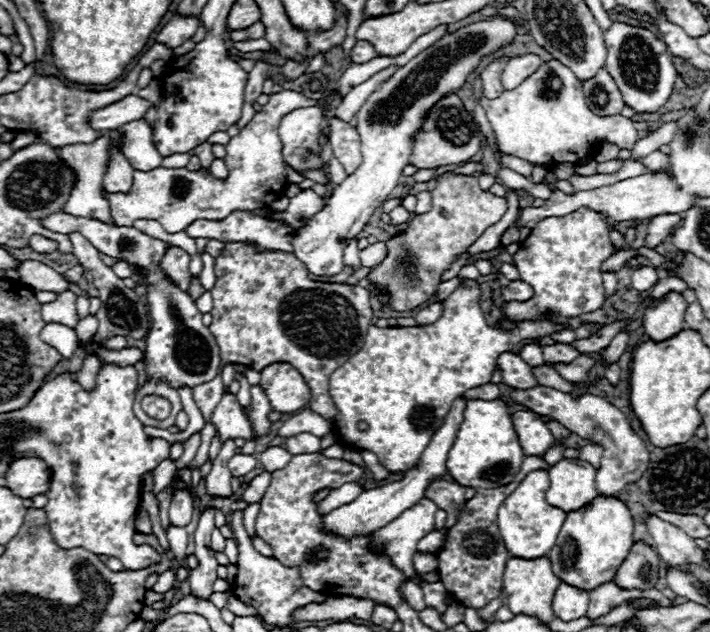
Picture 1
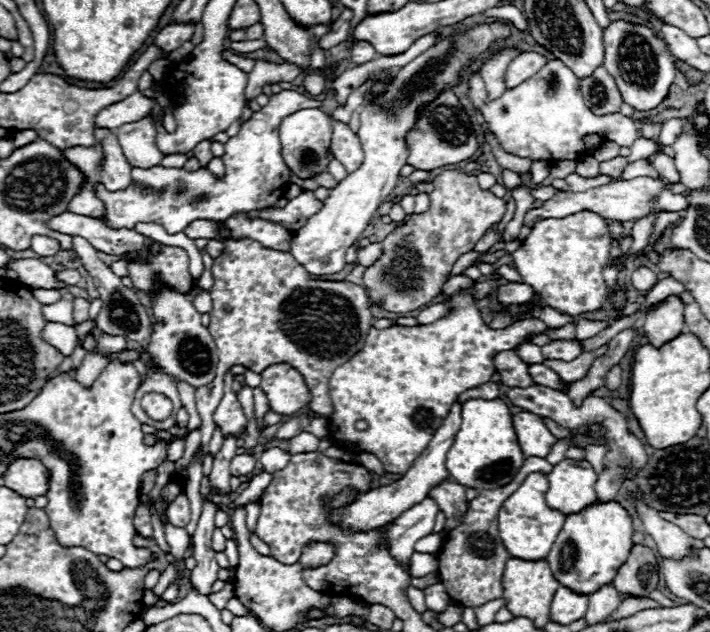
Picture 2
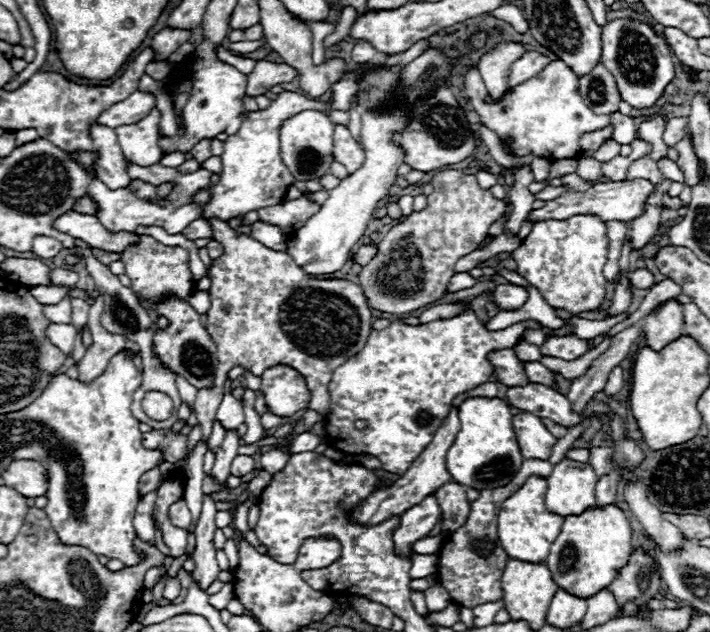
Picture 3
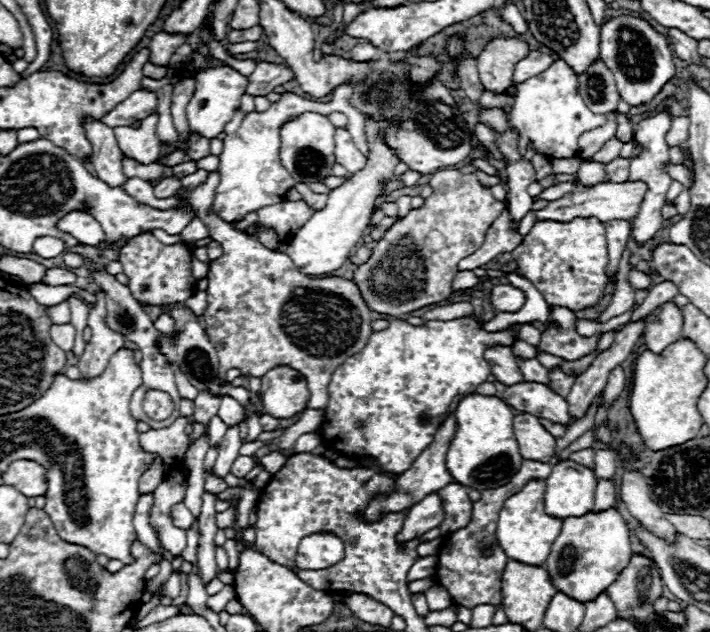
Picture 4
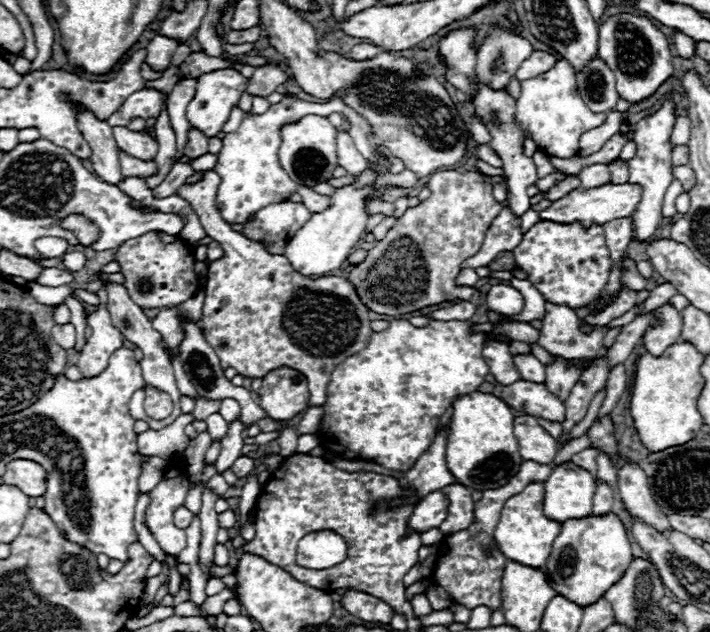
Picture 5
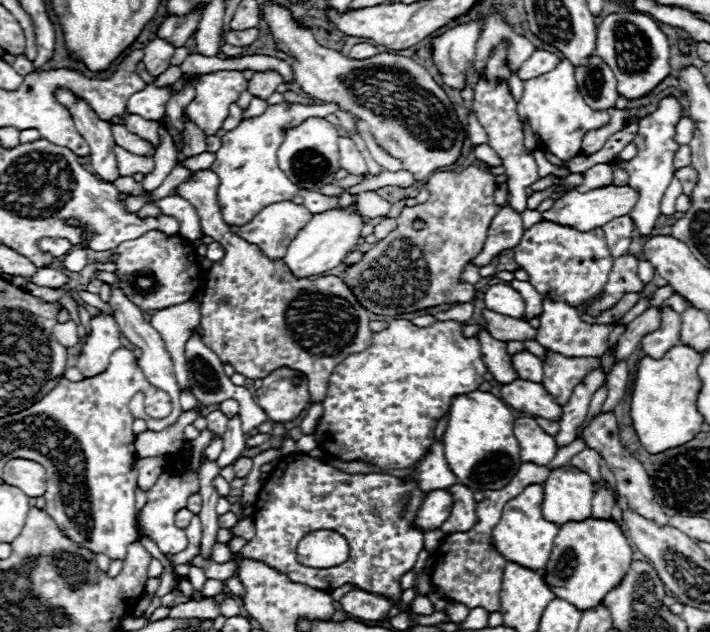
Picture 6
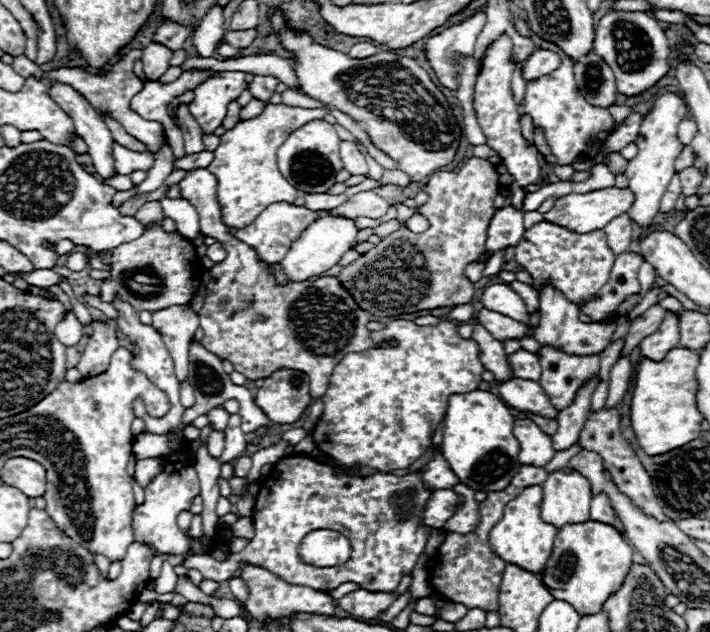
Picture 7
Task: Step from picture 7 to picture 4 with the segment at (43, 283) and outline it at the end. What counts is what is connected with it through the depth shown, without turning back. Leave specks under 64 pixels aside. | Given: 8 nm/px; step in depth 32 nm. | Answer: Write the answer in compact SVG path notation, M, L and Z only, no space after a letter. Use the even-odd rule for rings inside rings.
M50 268L46 272L46 284L48 286L64 286L64 284L74 284L76 282L76 274L64 268Z

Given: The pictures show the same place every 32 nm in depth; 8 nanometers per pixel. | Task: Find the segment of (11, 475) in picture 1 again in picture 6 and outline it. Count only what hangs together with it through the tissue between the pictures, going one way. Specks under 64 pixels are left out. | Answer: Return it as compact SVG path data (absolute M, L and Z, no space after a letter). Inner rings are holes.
M14 458L4 466L2 480L10 486L20 488L26 496L38 498L46 492L46 470L26 458Z

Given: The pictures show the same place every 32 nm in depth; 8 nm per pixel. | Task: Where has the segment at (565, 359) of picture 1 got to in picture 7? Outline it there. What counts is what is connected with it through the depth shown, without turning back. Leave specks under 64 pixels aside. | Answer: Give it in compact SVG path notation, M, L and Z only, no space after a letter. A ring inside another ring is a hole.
M552 286L540 292L540 324L536 328L536 340L544 346L554 346L566 354L602 354L610 344L614 322L608 324L586 324L578 320L578 306L568 302Z

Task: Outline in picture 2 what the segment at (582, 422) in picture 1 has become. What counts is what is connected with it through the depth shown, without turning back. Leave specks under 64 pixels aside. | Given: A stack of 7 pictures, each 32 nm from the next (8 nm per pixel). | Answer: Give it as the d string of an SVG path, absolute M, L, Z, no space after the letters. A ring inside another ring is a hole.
M534 384L530 388L512 388L506 396L514 406L532 410L534 414L540 414L542 418L560 422L560 426L564 426L568 430L576 430L582 436L588 432L588 428L592 424L598 424L600 428L604 428L604 446L608 448L608 452L604 456L604 472L600 472L596 478L596 494L600 500L614 500L620 486L626 480L632 480L648 462L644 442L640 438L636 438L634 434L630 434L624 414L614 410L606 400L602 400L598 396L588 396L588 398L584 398L582 406L576 406L568 394L564 394L560 390L552 390L548 386L540 386L540 384Z

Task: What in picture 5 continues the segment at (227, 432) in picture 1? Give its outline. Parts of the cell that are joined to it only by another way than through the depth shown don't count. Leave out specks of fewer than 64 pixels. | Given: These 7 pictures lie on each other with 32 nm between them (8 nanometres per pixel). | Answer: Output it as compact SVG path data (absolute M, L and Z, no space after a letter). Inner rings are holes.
M224 398L222 400L222 404L220 404L220 416L230 424L230 422L236 422L236 420L240 420L240 404L236 402L236 400L232 400L232 398Z

